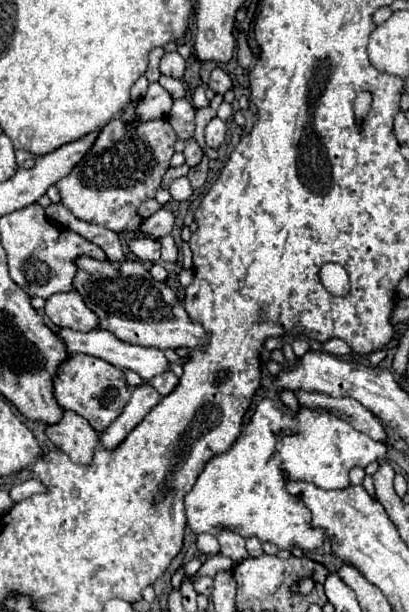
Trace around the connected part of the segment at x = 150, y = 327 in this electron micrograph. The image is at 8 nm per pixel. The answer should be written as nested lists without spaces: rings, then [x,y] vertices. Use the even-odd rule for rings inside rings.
[[[79,258],[77,260],[77,276],[73,280],[75,290],[83,296],[85,304],[99,316],[101,328],[113,332],[117,338],[139,344],[139,346],[155,346],[161,350],[167,348],[199,348],[209,342],[209,334],[203,324],[189,318],[183,308],[183,302],[175,296],[175,292],[165,284],[157,282],[149,270],[137,260],[111,262],[111,260],[95,260],[95,258]],[[159,308],[171,308],[171,314],[161,314]]]

